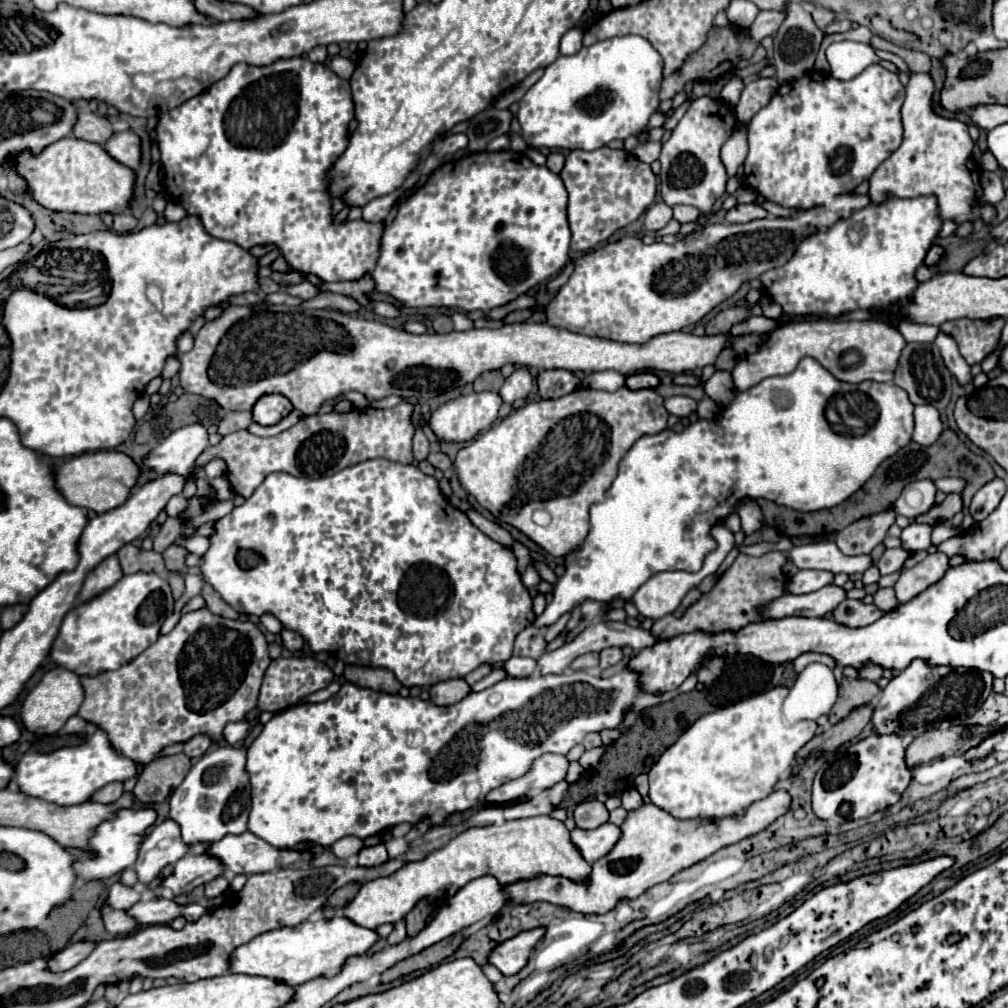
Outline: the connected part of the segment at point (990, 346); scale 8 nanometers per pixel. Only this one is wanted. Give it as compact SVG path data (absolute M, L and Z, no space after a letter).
M1003 317L991 319L955 319L945 321L941 331L955 339L963 359L969 365L981 363L987 355L991 355L999 347L1001 329L1005 325Z

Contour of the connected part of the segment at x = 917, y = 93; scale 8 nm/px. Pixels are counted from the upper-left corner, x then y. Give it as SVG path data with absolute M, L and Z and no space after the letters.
M913 73L907 85L907 97L901 107L903 121L903 141L889 159L885 159L879 169L869 179L869 201L883 203L887 195L907 199L921 195L935 195L939 217L943 221L951 219L957 225L963 221L975 223L981 219L991 225L997 217L997 209L991 203L981 203L981 167L973 161L975 143L969 137L967 125L957 119L941 117L933 111L933 81L927 73Z

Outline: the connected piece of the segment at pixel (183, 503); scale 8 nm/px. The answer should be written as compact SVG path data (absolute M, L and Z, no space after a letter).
M175 495L175 497L171 497L171 501L167 503L167 515L169 517L179 517L185 509L187 509L187 505L189 505L189 499L187 497L183 497L183 495Z

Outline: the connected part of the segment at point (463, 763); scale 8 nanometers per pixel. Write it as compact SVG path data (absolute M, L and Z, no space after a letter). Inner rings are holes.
M573 671L573 673L561 673L561 675L541 675L541 677L523 677L523 679L505 677L503 681L495 683L493 687L487 687L479 693L469 693L463 701L459 701L455 705L435 705L433 701L423 701L419 697L401 697L401 695L391 695L391 693L383 693L383 691L357 687L353 683L343 683L339 693L335 693L327 701L301 703L301 705L295 705L291 709L285 709L283 713L273 715L273 719L267 721L263 725L261 733L253 739L251 747L247 749L247 765L245 765L245 769L249 773L249 783L251 783L251 813L249 813L249 825L247 827L251 833L265 839L273 847L291 849L301 841L313 841L317 845L329 847L337 839L347 837L347 835L367 839L371 835L377 835L385 829L391 829L403 821L415 823L421 817L433 817L439 821L447 819L449 815L453 815L457 811L467 811L467 809L477 807L477 803L483 805L485 795L491 789L495 789L495 787L499 787L511 779L523 777L531 769L531 765L537 757L541 757L545 753L567 755L567 751L575 743L581 743L587 733L603 731L607 727L617 727L623 719L623 709L627 709L633 703L633 699L641 693L637 681L639 681L639 675L633 671L621 671L609 679L601 679L601 677L589 675L585 671ZM415 731L423 733L423 745L413 747L409 743L409 735Z

